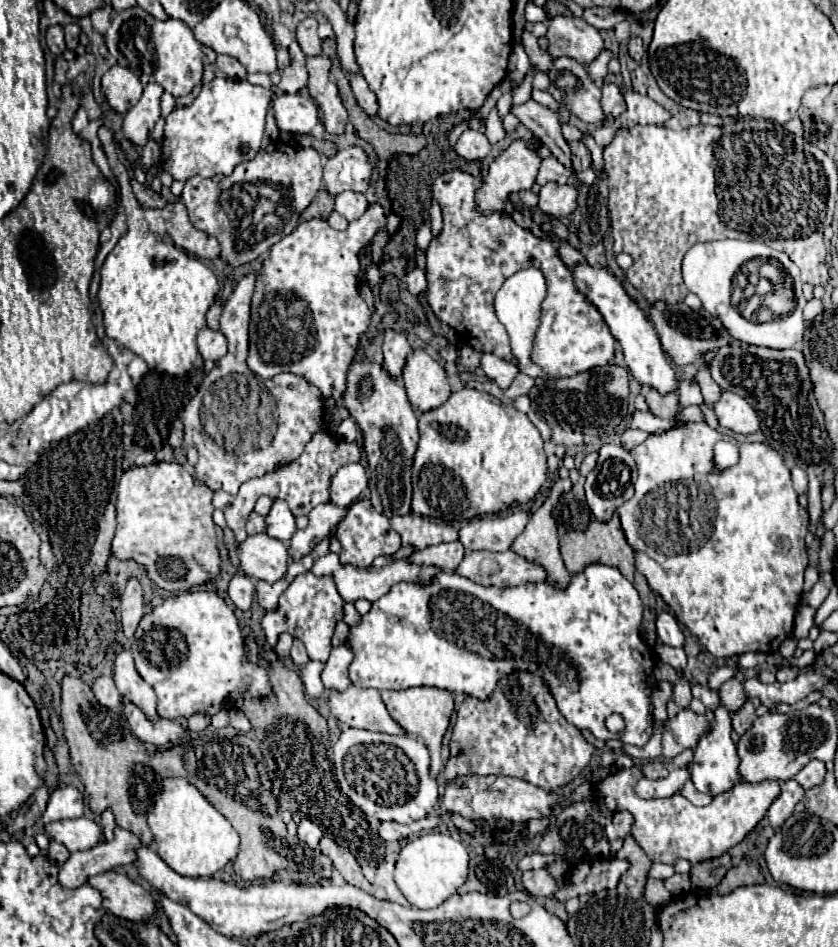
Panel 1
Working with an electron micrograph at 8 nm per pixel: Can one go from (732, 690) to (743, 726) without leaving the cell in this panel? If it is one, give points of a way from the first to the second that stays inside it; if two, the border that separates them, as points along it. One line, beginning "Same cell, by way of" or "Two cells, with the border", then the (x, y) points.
Two cells, with the border (731, 717), (734, 717), (734, 714), (736, 714), (736, 712), (739, 712), (749, 699)

